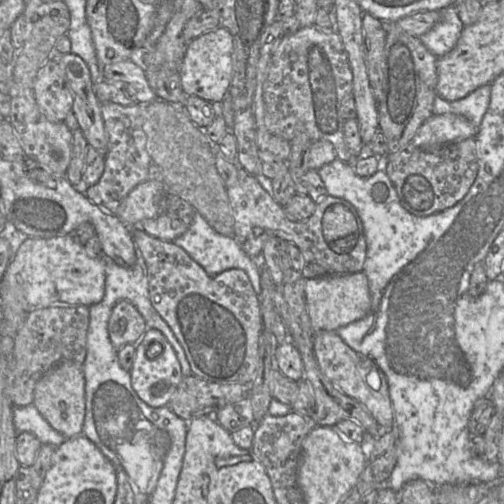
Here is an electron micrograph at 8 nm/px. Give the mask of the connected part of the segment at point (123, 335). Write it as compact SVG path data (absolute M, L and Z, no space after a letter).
M120 300L112 308L107 330L117 351L126 344L136 345L147 328L144 318L129 301Z

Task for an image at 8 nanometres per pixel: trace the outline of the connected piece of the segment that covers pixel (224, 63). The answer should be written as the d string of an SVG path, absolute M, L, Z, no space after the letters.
M224 27L207 31L188 43L179 73L186 96L196 96L211 103L223 100L229 91L233 69L234 39Z

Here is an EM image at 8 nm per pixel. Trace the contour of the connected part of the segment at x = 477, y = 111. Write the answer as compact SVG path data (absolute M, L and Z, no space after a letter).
M487 84L456 101L447 101L437 95L434 99L433 114L442 115L452 113L462 115L478 129L488 109L490 94L491 86Z

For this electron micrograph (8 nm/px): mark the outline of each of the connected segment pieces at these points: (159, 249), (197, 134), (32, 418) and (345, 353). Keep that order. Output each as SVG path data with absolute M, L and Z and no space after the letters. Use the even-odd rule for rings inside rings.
M138 226L130 229L146 264L151 305L183 348L192 375L209 382L250 385L257 370L262 317L245 271L229 269L210 276L173 241L155 238Z
M155 99L144 105L144 108L145 121L143 130L147 136L146 150L151 162L162 170L166 193L177 195L191 204L218 234L234 237L234 219L227 195L227 187L220 177L215 164L216 143L193 126L195 122L191 119L184 104L172 104L162 99Z
M33 403L23 407L14 407L13 423L18 433L31 433L42 445L58 447L66 440L62 434L52 428Z
M334 331L314 332L314 353L322 374L346 396L361 403L371 414L382 431L389 431L395 427L393 407L389 397L388 383L385 374L377 364L367 356L351 349ZM371 369L377 369L381 386L378 390L372 389L367 383L367 376Z

